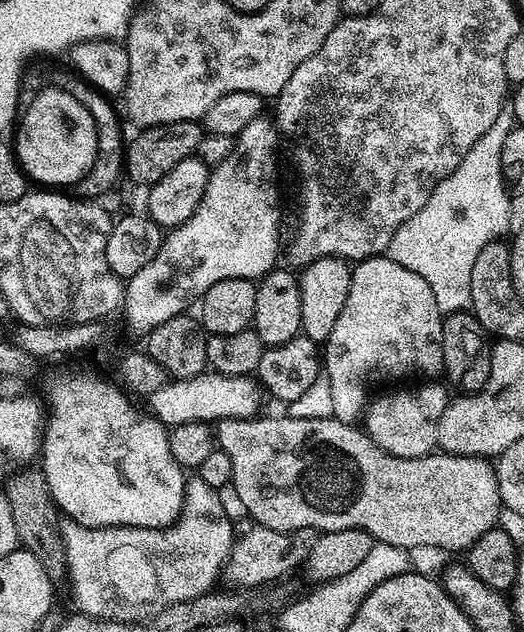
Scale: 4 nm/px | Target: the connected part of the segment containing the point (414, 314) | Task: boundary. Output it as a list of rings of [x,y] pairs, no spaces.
[[[387,254],[382,256],[372,256],[368,260],[361,260],[352,268],[352,281],[350,282],[350,294],[346,294],[346,306],[342,306],[342,314],[338,314],[338,322],[334,322],[334,330],[330,330],[330,338],[322,344],[322,372],[328,376],[328,396],[332,399],[331,415],[344,424],[351,424],[361,419],[366,405],[369,403],[368,387],[371,384],[380,384],[383,380],[400,380],[403,376],[408,376],[411,372],[421,372],[424,378],[436,378],[443,373],[444,363],[442,362],[442,322],[444,316],[441,313],[438,302],[434,302],[434,290],[430,290],[430,282],[414,270],[406,270],[406,266],[398,266]]]

